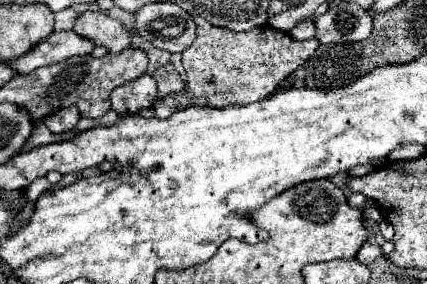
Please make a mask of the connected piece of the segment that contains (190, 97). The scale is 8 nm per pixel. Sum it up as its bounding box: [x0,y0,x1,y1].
[150,17,318,119]

